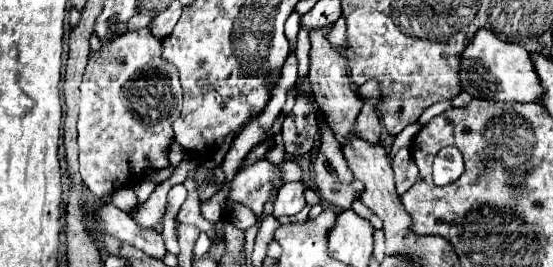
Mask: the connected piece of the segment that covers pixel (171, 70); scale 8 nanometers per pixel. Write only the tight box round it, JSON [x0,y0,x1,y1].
[77,28,183,202]

